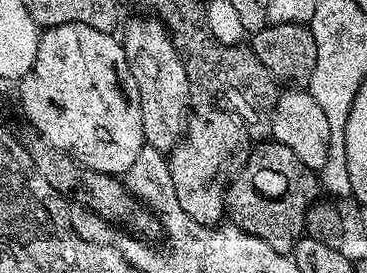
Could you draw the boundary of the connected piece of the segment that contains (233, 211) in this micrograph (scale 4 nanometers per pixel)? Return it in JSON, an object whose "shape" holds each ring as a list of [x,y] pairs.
{"shape":[[[267,139],[255,144],[250,150],[249,159],[231,177],[229,185],[226,186],[226,213],[229,224],[248,231],[248,235],[256,235],[256,239],[264,239],[268,247],[289,254],[299,237],[303,236],[308,207],[314,204],[319,196],[318,181],[314,177],[317,177],[315,170],[300,163],[300,159],[296,159],[296,151],[284,147],[279,141]]]}

